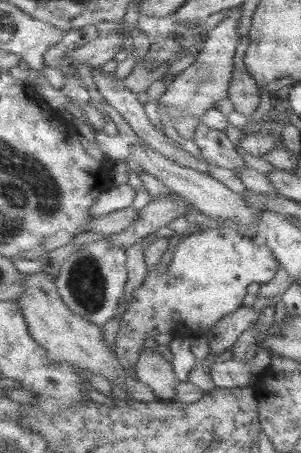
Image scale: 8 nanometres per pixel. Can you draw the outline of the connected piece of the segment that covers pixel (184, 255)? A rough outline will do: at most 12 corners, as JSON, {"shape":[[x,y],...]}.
{"shape":[[213,226],[158,261],[120,319],[133,371],[146,337],[212,328],[282,264]]}

